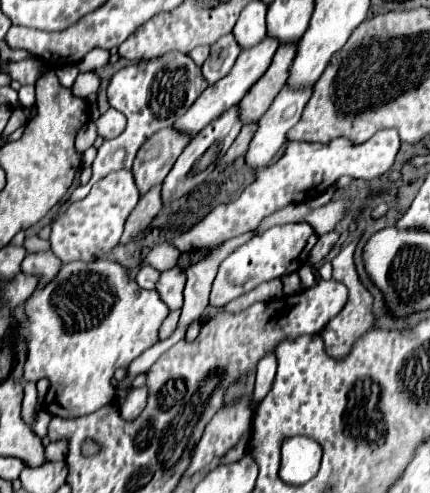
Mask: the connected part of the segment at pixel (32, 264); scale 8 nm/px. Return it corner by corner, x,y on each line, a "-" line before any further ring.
47,251
47,253
27,253
23,263
21,263
21,271
25,275
39,277
37,289
41,289
55,279
61,265
63,265
63,261
59,257
55,257
51,251

